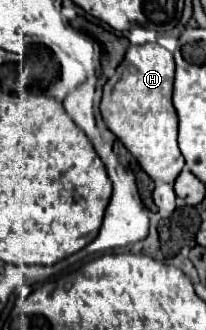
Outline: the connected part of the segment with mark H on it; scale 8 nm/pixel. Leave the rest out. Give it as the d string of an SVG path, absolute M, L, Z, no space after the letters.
M144 43L132 45L126 51L124 61L116 67L116 73L106 81L100 103L102 119L108 125L108 129L126 145L126 149L136 157L140 167L156 183L152 199L158 205L162 217L170 217L176 209L176 193L174 187L168 184L175 182L184 167L184 157L176 141L178 117L172 105L172 91L174 91L172 53L160 47L158 43Z

